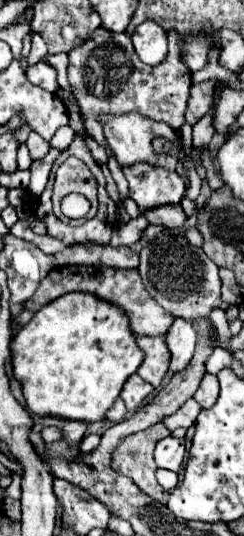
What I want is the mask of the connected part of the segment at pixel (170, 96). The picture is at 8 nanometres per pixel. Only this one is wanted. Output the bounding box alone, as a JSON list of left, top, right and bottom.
[68,26,192,144]

